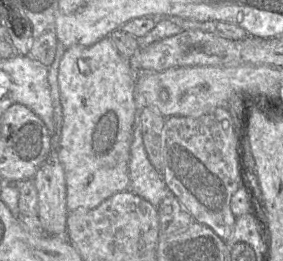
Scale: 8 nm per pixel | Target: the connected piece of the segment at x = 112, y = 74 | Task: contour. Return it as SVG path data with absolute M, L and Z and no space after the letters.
M105 37L90 46L72 46L65 49L58 67L58 84L60 100L63 110L63 125L60 134L58 159L60 160L66 180L66 207L70 212L77 209L93 209L112 195L127 191L129 188L128 163L130 158L130 146L133 139L133 131L137 125L137 113L145 106L148 106L142 95L134 92L137 74L132 73L132 68L127 58L122 57L108 37Z

